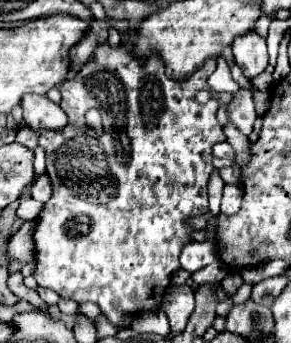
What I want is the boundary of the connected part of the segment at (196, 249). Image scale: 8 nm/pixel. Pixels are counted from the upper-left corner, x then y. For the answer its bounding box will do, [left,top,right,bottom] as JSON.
[180,241,218,273]

